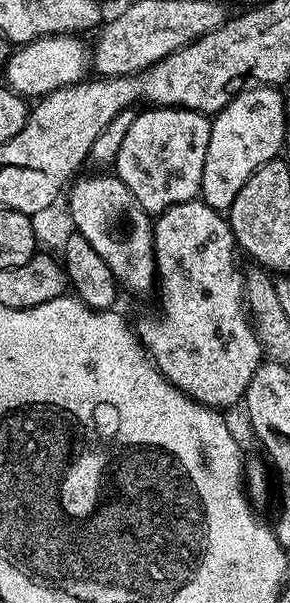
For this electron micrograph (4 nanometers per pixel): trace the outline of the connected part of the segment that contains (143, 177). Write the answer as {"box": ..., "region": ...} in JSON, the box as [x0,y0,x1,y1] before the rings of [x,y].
{"box":[114,107,211,213],"region":[[[152,107],[137,114],[123,138],[114,173],[124,182],[126,189],[130,189],[142,210],[159,213],[170,205],[199,196],[211,128],[209,116],[184,107]]]}

